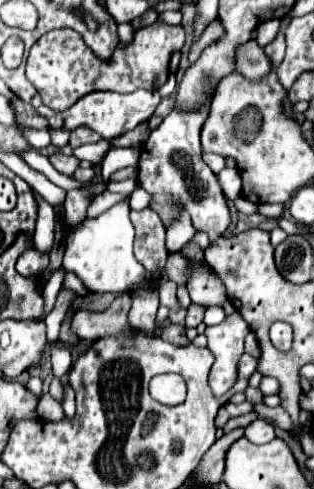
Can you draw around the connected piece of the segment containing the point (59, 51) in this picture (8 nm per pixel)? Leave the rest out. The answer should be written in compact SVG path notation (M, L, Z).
M155 21L149 27L141 27L135 33L135 39L129 45L119 45L113 53L111 61L101 61L91 53L91 49L83 43L83 37L73 31L73 29L59 29L59 31L49 31L45 33L29 51L27 59L27 79L37 87L39 95L43 97L43 103L53 107L53 109L67 109L71 107L77 99L91 91L117 91L117 93L133 93L137 89L147 89L147 91L157 91L169 77L169 59L171 53L181 49L185 41L185 31L181 25L165 25Z

